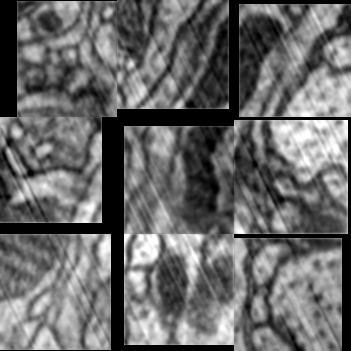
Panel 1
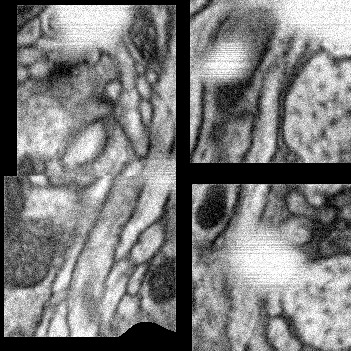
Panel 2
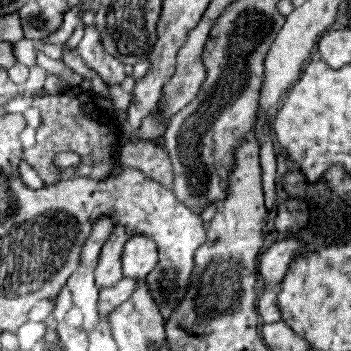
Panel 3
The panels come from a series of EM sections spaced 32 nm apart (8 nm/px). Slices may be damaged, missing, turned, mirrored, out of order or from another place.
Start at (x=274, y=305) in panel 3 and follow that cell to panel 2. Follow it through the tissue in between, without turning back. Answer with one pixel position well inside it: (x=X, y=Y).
(x=274, y=306)

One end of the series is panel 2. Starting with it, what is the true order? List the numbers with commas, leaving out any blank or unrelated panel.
2, 1, 3

